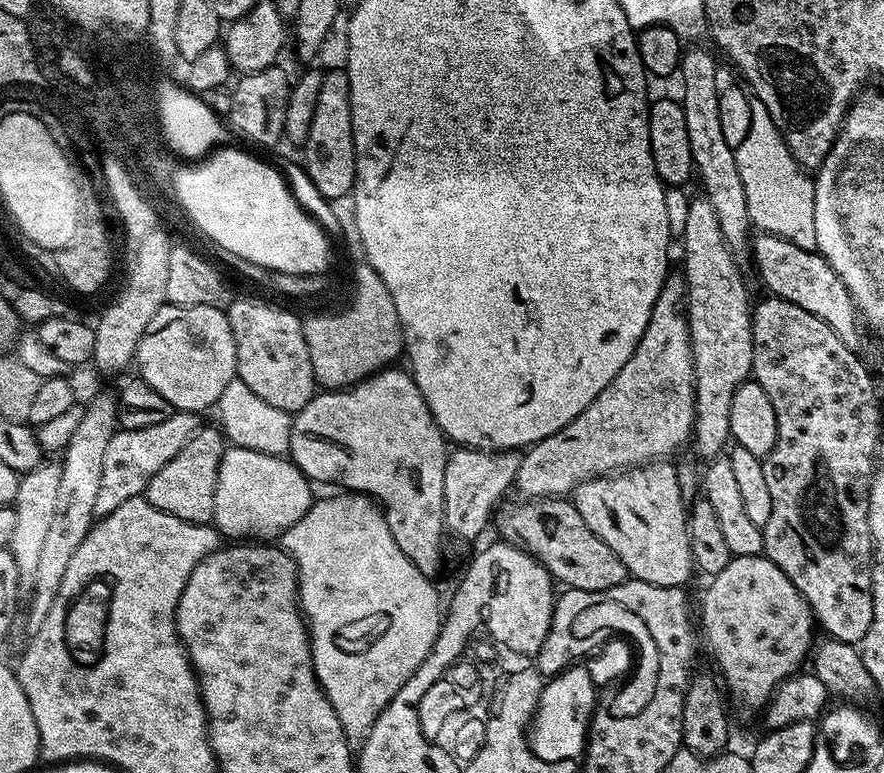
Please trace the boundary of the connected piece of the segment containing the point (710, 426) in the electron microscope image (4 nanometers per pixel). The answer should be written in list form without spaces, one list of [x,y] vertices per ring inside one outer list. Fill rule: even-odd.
[[[697,194],[688,204],[684,212],[684,269],[682,275],[684,283],[688,286],[686,297],[686,311],[688,314],[688,329],[692,335],[692,361],[694,362],[694,374],[696,375],[696,421],[692,427],[692,440],[696,444],[696,452],[704,456],[705,461],[714,460],[725,451],[724,443],[729,443],[732,431],[730,430],[730,402],[734,400],[734,390],[752,376],[752,309],[753,301],[748,301],[748,288],[744,285],[744,276],[736,265],[737,257],[731,248],[728,247],[726,238],[722,238],[722,230],[718,230],[718,217],[714,215],[714,206],[710,206],[707,196]]]

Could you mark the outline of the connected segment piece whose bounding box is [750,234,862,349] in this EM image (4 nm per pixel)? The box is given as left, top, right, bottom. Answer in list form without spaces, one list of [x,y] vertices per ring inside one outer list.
[[[760,234],[757,237],[751,241],[750,253],[761,282],[768,287],[767,291],[773,296],[781,296],[786,302],[794,302],[794,306],[802,306],[802,310],[810,310],[814,318],[825,320],[848,348],[855,349],[862,333],[860,314],[846,286],[842,286],[842,278],[834,274],[823,256],[813,249],[794,246],[794,242],[781,236]]]

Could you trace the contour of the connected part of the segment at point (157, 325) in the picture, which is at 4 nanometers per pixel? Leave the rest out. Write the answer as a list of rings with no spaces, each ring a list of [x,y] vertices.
[[[165,303],[164,307],[150,318],[146,330],[136,347],[135,367],[138,375],[177,412],[203,413],[203,408],[211,409],[222,398],[222,390],[226,390],[226,382],[236,376],[236,347],[230,330],[230,322],[223,311],[219,312],[216,304],[202,306],[186,306],[179,308],[176,304]]]

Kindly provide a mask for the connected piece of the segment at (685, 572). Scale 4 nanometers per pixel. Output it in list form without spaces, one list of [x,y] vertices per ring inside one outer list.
[[[649,462],[627,474],[596,476],[579,484],[574,503],[582,522],[622,558],[629,577],[667,588],[687,585],[694,565],[688,545],[686,497],[680,493],[675,463]]]

